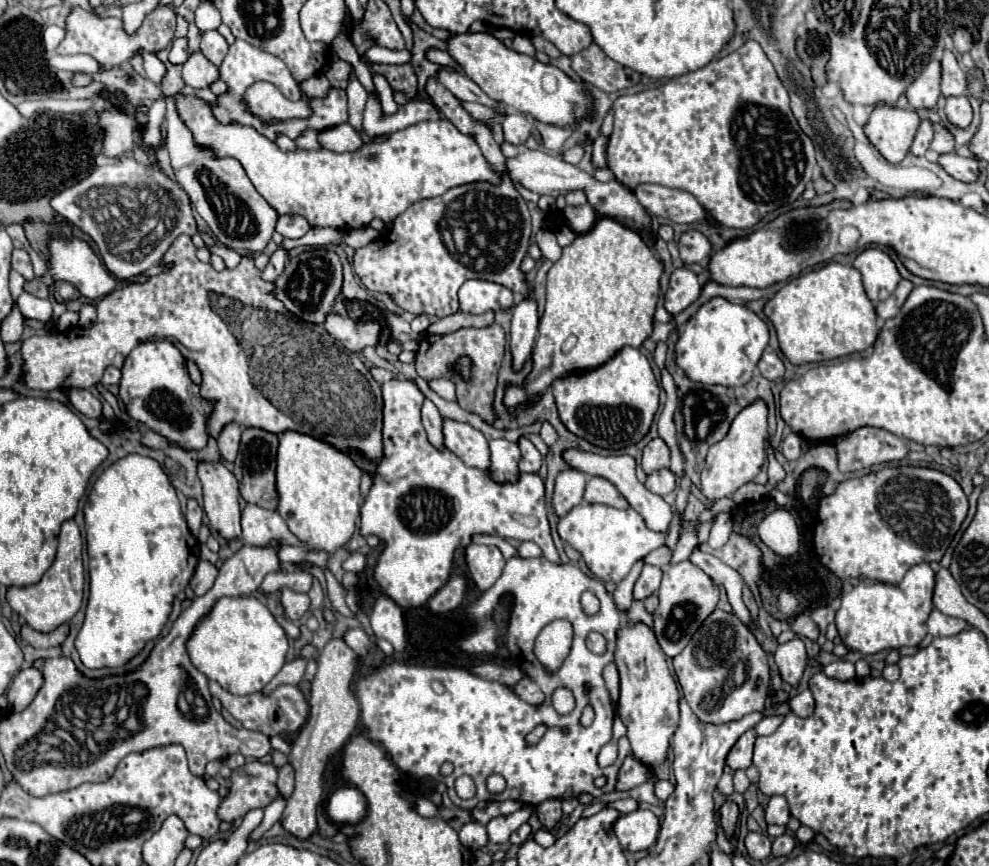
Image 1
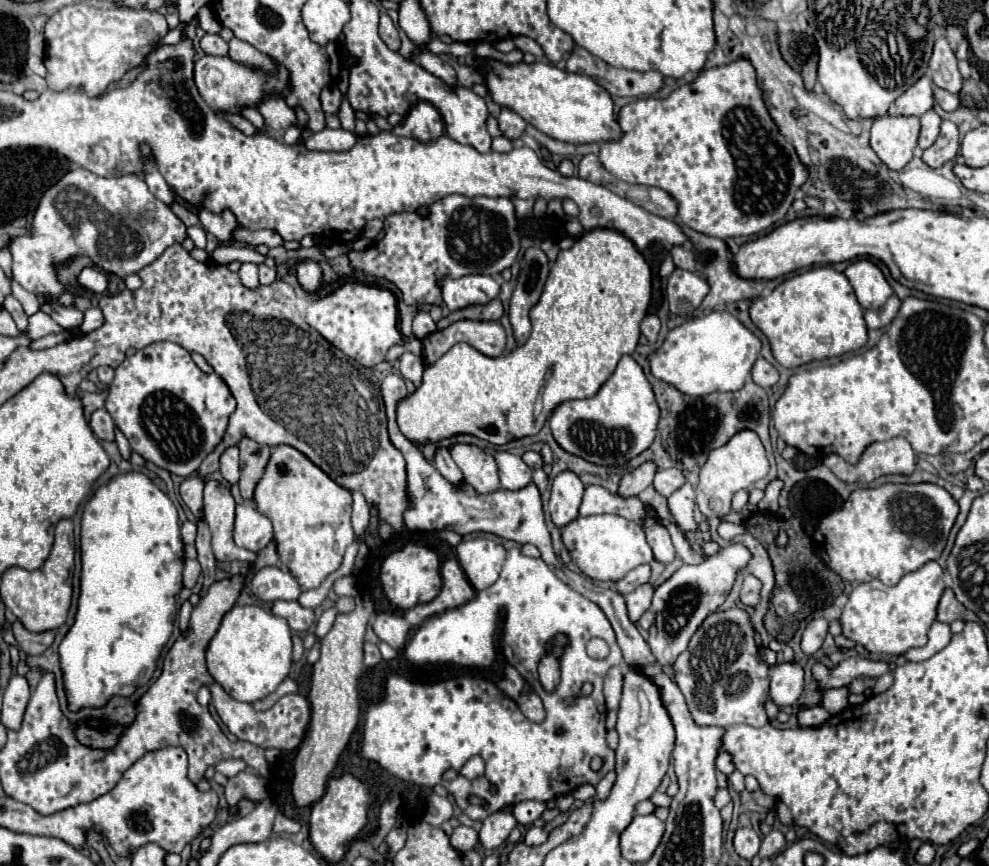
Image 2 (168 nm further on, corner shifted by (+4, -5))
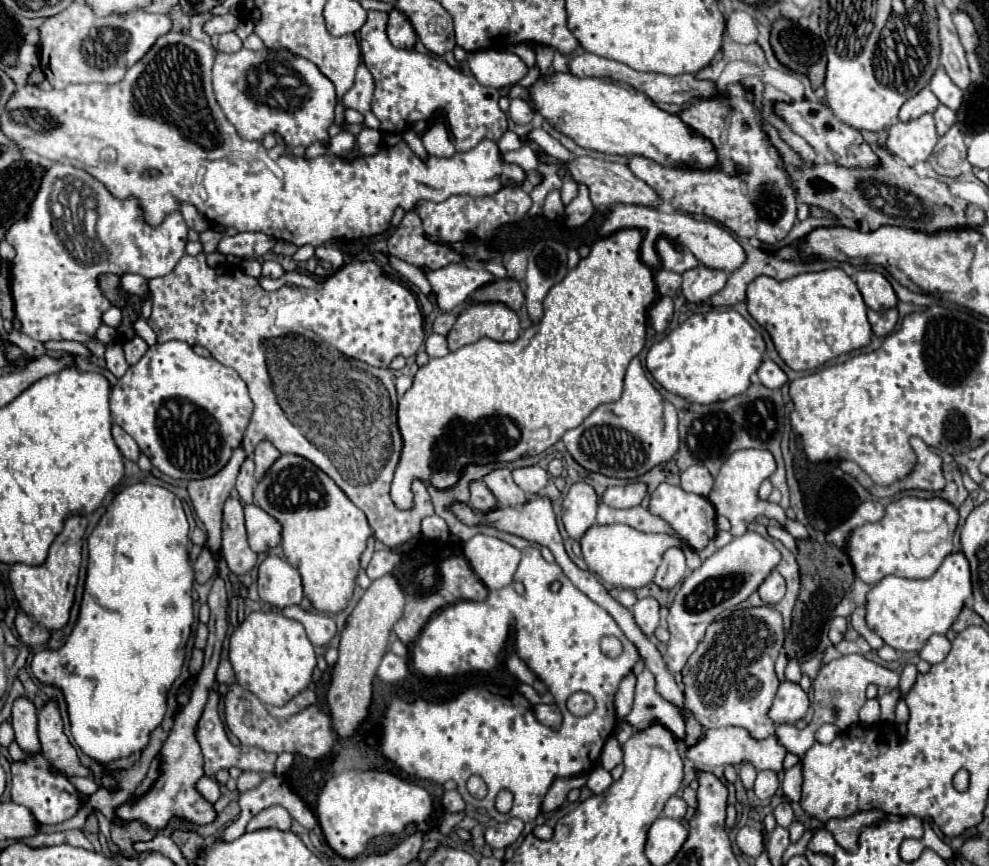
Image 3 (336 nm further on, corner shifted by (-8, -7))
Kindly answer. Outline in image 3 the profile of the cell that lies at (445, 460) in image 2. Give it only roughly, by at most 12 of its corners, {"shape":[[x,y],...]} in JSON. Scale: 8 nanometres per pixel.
{"shape":[[482,481],[470,483],[470,505],[480,513],[498,507]]}

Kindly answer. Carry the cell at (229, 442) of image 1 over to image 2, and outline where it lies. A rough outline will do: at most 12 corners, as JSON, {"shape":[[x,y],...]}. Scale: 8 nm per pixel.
{"shape":[[228,447],[220,459],[220,473],[236,485],[240,479],[238,447]]}

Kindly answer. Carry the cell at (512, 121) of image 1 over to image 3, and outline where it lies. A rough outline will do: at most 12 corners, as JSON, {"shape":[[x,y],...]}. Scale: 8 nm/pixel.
{"shape":[[524,99],[510,101],[508,115],[516,125],[532,121],[534,109]]}

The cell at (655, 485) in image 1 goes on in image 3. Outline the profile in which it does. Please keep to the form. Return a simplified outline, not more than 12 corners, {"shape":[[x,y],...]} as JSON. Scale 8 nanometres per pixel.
{"shape":[[702,465],[680,475],[680,487],[708,497],[712,475]]}

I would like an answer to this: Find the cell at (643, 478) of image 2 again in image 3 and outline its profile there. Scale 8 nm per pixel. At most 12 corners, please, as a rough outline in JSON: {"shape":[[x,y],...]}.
{"shape":[[646,483],[606,489],[600,497],[610,507],[628,509],[648,495]]}

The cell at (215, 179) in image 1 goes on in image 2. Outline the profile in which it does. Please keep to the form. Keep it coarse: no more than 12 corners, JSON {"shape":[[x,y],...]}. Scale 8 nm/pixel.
{"shape":[[230,211],[198,213],[202,227],[228,243],[238,227]]}

